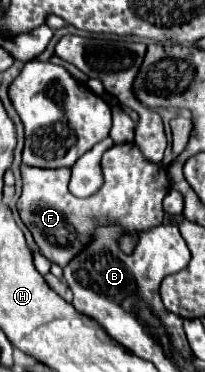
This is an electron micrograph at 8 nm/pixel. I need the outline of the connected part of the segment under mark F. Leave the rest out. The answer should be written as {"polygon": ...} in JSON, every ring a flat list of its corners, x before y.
{"polygon":[[135,143,113,145,102,156,104,181,99,191,91,197,79,199,69,191,71,169,41,169,21,165,23,193,17,201,19,215,29,227,39,251,59,267,65,267,75,255,79,255,95,239,95,231,101,225,119,225,123,235,119,247,123,253,131,253,139,241,141,231,149,231,163,223,161,201,169,193,169,179,165,167,147,163]]}

